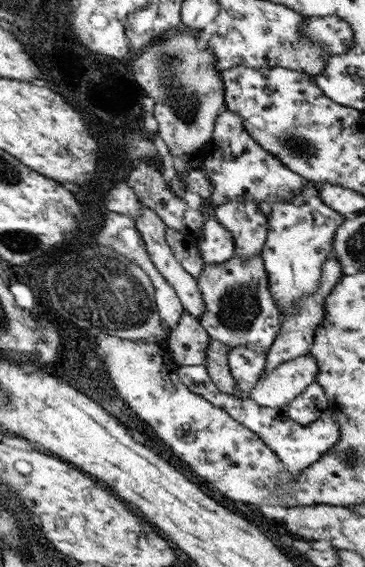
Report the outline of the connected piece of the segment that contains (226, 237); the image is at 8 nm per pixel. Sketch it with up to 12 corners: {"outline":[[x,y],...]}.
{"outline":[[214,215],[195,245],[205,264],[235,254],[234,237]]}

